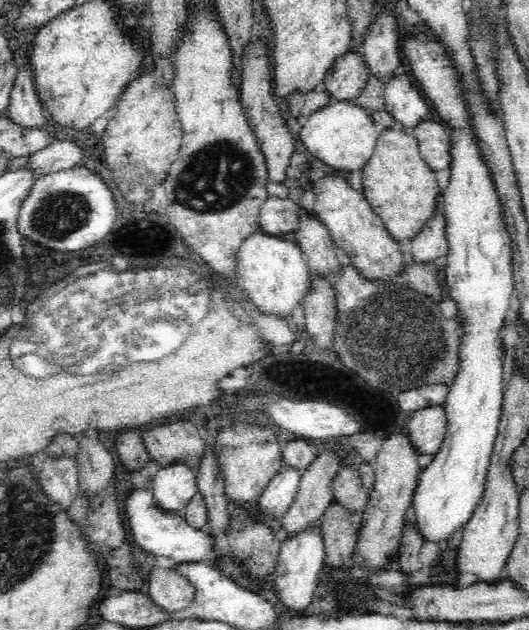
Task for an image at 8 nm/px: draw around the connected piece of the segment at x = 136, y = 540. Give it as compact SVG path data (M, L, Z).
M149 487L134 488L126 494L124 514L126 514L126 522L128 522L129 541L134 548L174 559L177 564L200 563L200 560L214 562L214 558L220 558L214 548L214 540L210 540L208 534L194 530L181 513L170 512L170 510L158 506Z

